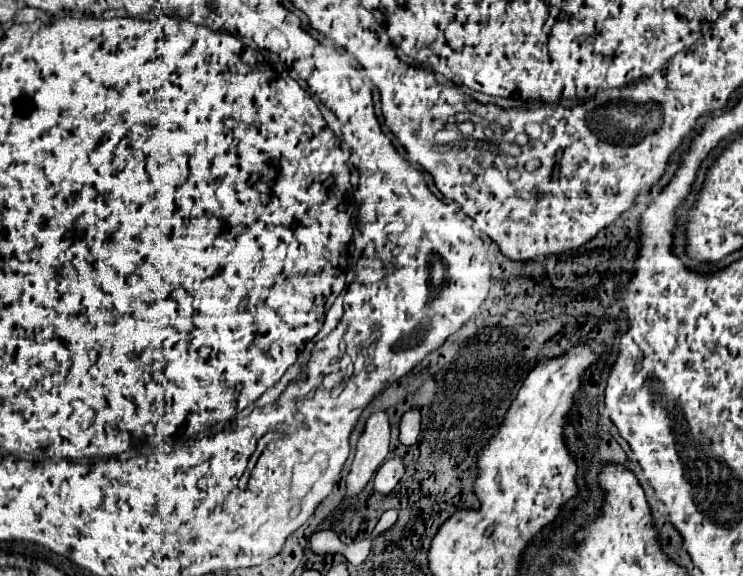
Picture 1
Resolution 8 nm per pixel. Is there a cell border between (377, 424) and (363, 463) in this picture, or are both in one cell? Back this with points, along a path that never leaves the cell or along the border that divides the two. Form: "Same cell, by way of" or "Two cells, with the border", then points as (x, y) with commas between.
Same cell, by way of (375, 444)

